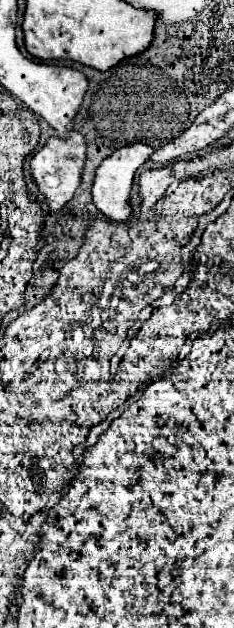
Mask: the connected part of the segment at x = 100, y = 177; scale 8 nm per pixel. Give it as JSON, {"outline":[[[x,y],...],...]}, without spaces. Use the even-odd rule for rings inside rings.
{"outline":[[[133,143],[127,147],[117,149],[117,153],[109,155],[101,167],[97,167],[95,173],[95,181],[93,181],[93,203],[97,205],[97,209],[107,215],[113,221],[125,221],[131,217],[131,207],[129,207],[129,191],[131,191],[131,183],[133,183],[133,175],[135,171],[149,159],[149,155],[153,153],[153,149],[149,145],[143,143]]]}

